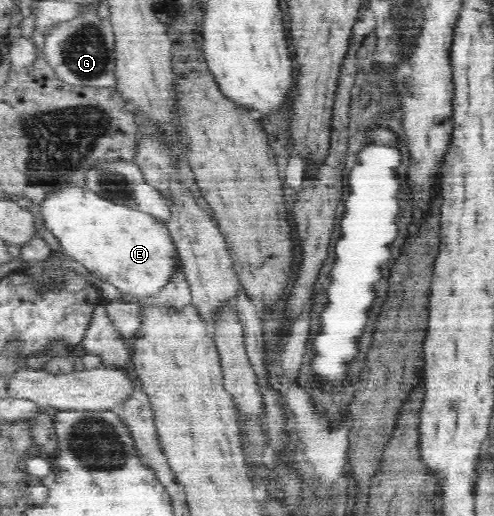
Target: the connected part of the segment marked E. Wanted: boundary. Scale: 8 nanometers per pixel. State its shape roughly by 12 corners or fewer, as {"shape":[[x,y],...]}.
{"shape":[[79,185],[36,205],[67,257],[140,300],[171,274],[155,217]]}

